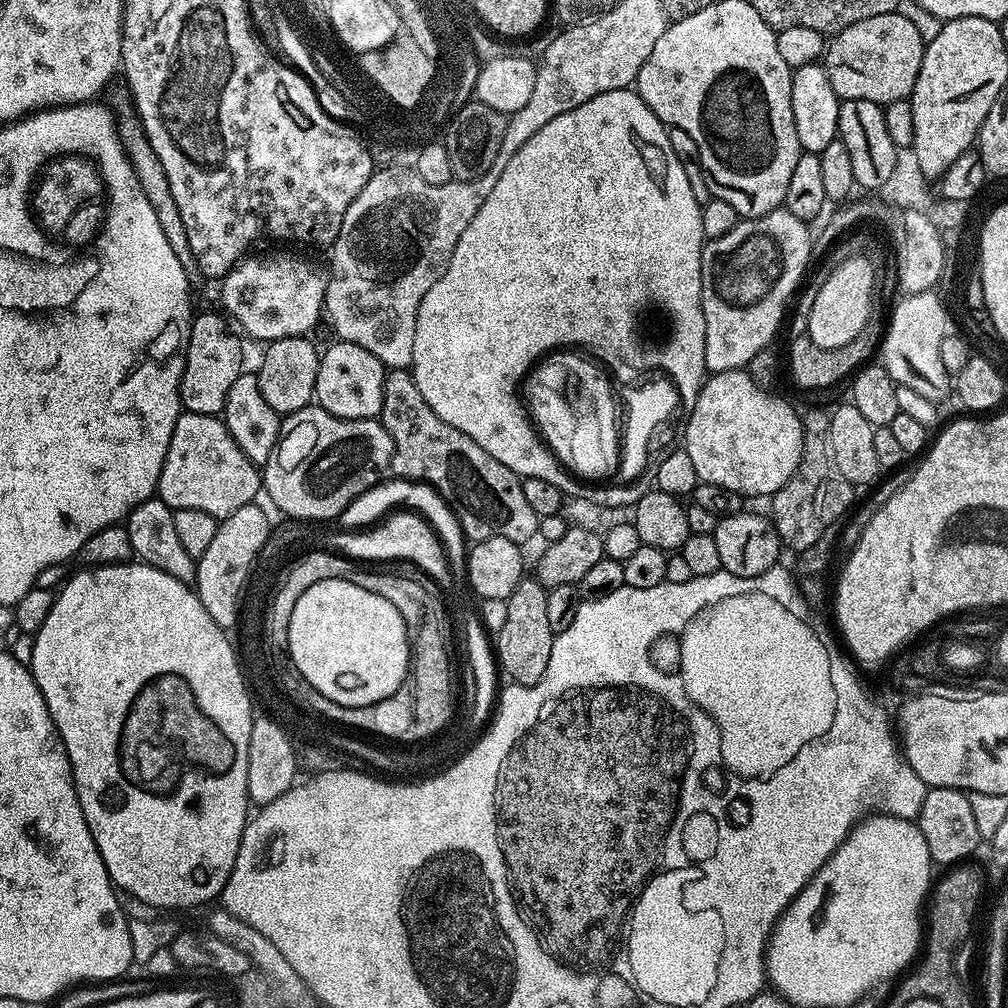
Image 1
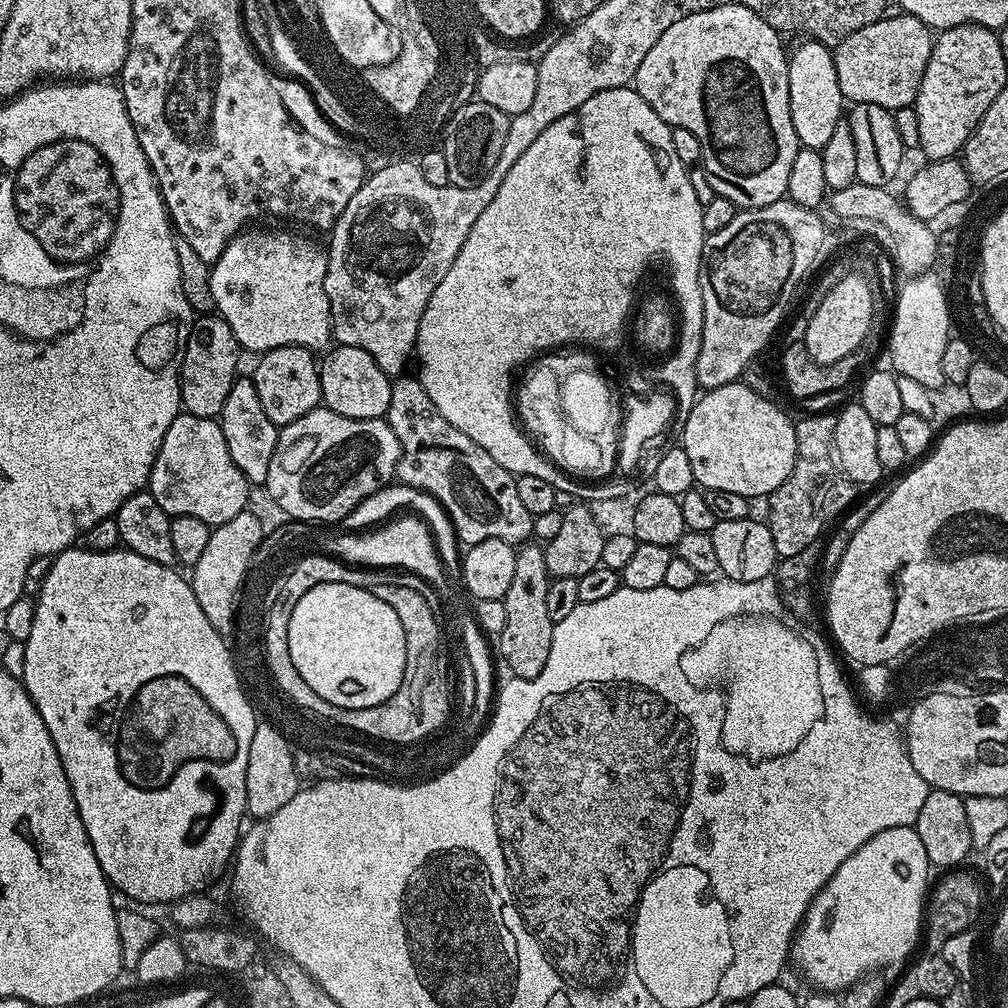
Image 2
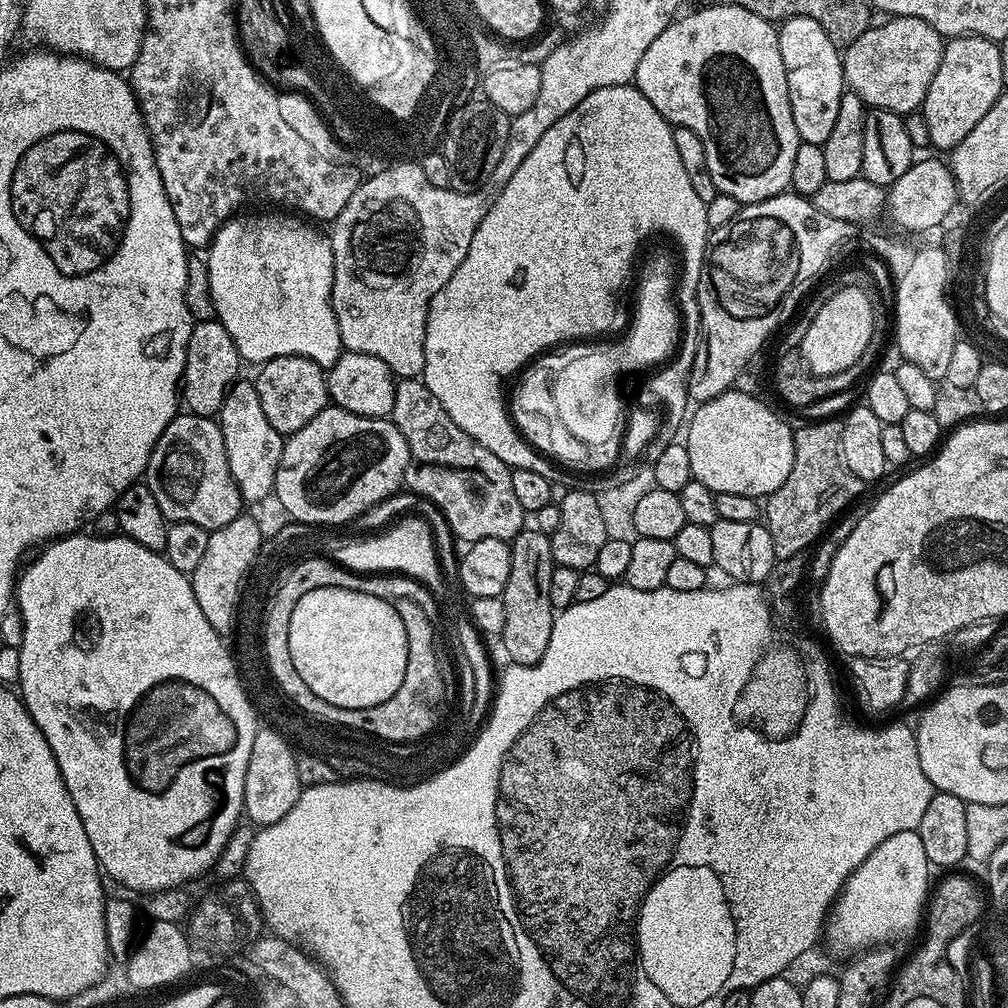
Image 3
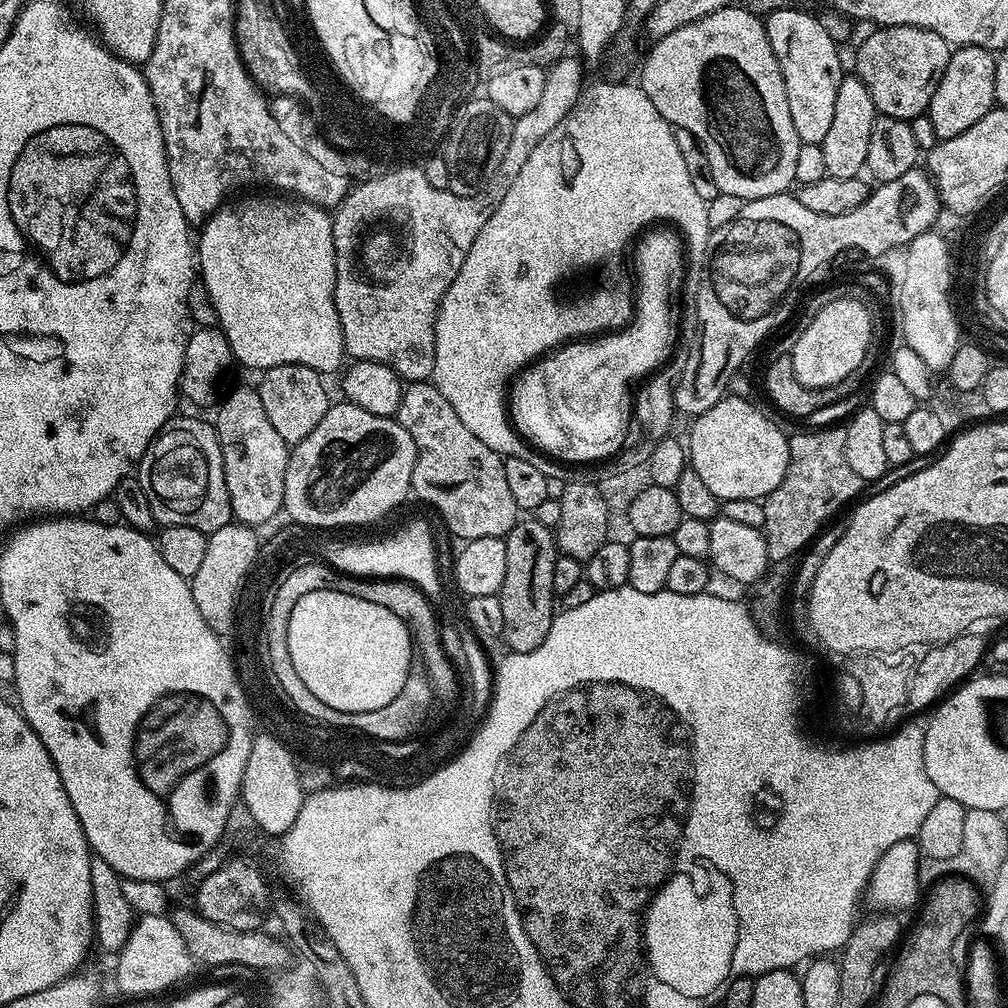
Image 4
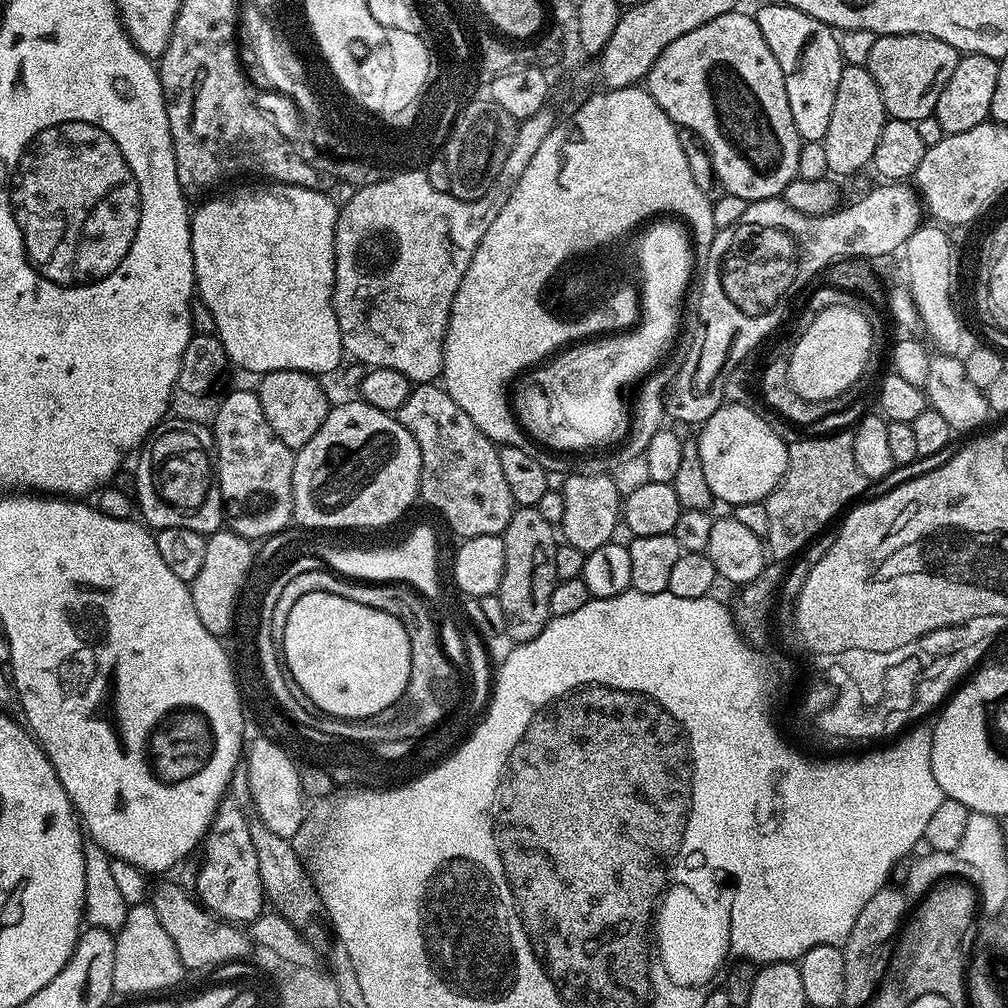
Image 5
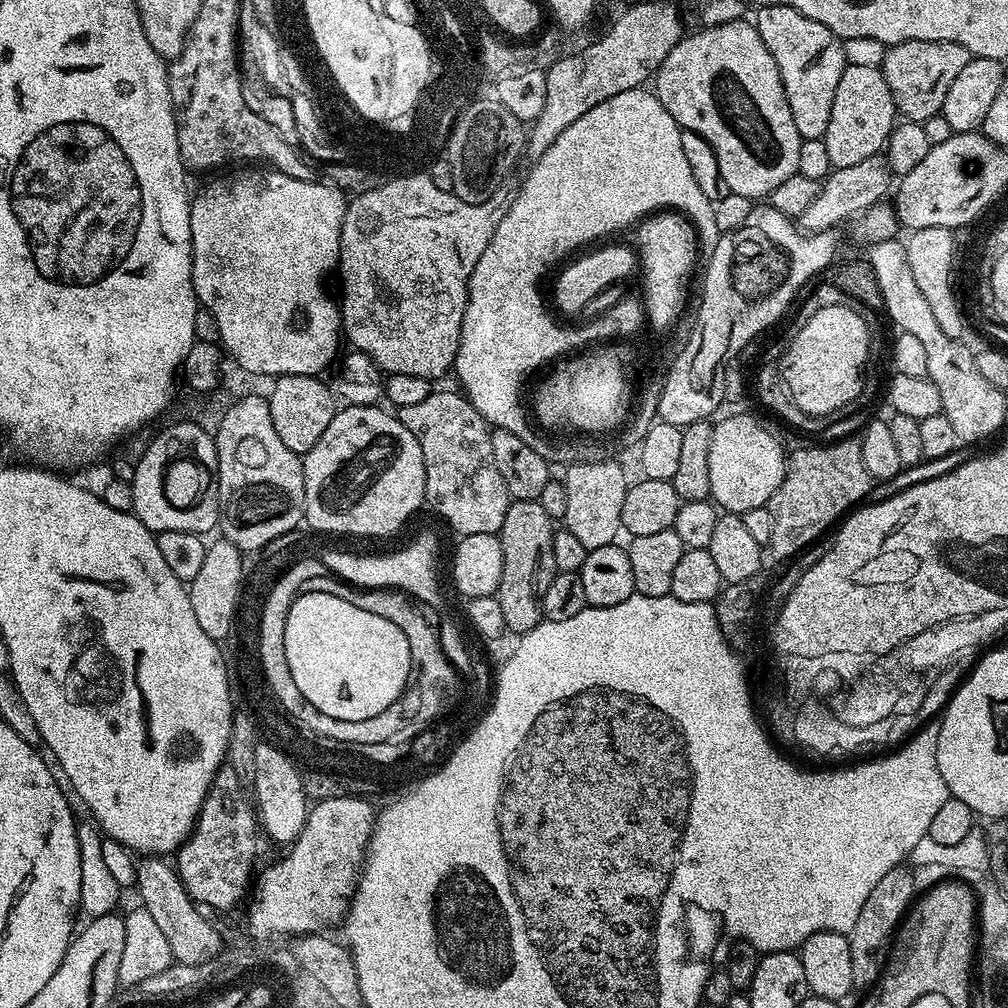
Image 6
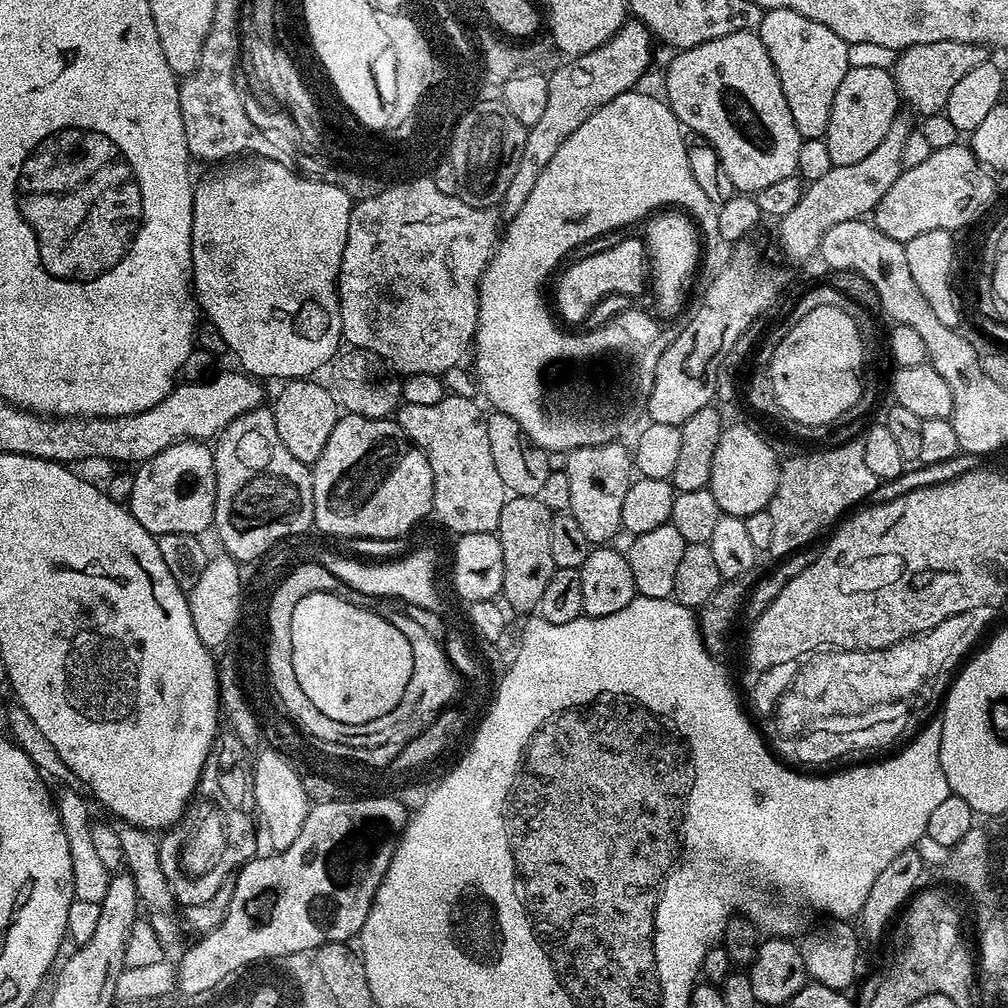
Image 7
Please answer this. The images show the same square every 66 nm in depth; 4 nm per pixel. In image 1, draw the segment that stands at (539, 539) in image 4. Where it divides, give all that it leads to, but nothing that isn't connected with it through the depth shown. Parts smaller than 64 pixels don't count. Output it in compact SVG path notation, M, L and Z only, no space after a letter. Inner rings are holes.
M525 578L518 582L518 586L509 594L506 606L506 623L502 626L502 630L495 633L494 636L494 653L498 661L498 668L501 673L504 672L507 678L514 684L534 685L542 678L542 674L546 674L546 666L550 662L550 650L554 633L550 628L548 619L548 611L546 610L546 602L549 589L541 584L535 578Z

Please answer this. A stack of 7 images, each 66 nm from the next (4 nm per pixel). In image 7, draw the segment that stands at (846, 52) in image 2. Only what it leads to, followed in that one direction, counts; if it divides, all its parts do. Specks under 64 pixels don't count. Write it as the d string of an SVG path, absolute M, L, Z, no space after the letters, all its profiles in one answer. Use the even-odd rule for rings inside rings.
M934 42L933 44L919 44L903 49L897 55L896 63L890 71L896 89L900 91L900 99L914 111L920 112L921 117L935 112L943 112L946 102L950 98L950 90L965 74L970 74L974 66L985 63L985 49L978 44L966 42Z

